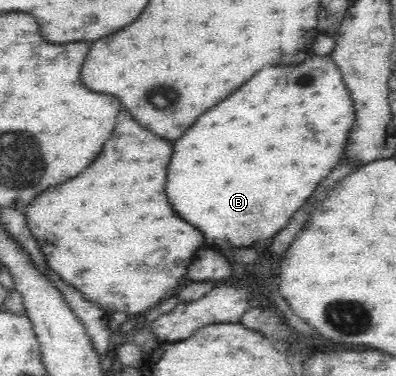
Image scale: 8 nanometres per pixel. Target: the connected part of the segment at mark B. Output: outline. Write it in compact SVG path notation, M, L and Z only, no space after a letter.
M311 55L309 59L305 59L305 63L299 63L299 65L293 65L293 67L287 67L287 65L285 67L283 65L281 67L265 67L253 79L249 79L249 83L245 83L239 91L235 91L229 99L215 105L207 113L203 113L201 119L197 119L197 123L175 143L175 153L173 153L173 159L171 159L171 165L169 165L169 181L167 181L169 201L171 201L171 205L173 205L173 209L177 211L179 217L183 217L185 221L189 221L191 225L195 225L203 231L205 241L211 247L217 245L217 247L231 247L231 249L241 247L242 249L243 245L253 245L259 239L269 239L279 229L283 229L287 225L291 215L315 191L317 183L325 175L329 175L333 171L333 167L341 161L341 155L345 153L345 143L349 141L349 131L353 131L355 113L353 98L351 98L351 94L345 86L341 70L337 68L330 55Z

